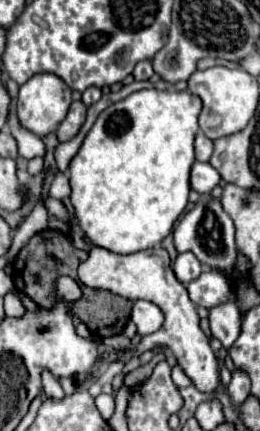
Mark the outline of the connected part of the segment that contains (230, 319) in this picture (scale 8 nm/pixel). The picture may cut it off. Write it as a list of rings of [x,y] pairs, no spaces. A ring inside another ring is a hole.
[[[227,300],[225,304],[211,308],[209,326],[211,326],[211,334],[219,338],[225,348],[229,348],[241,332],[241,316],[237,304],[233,300]]]

